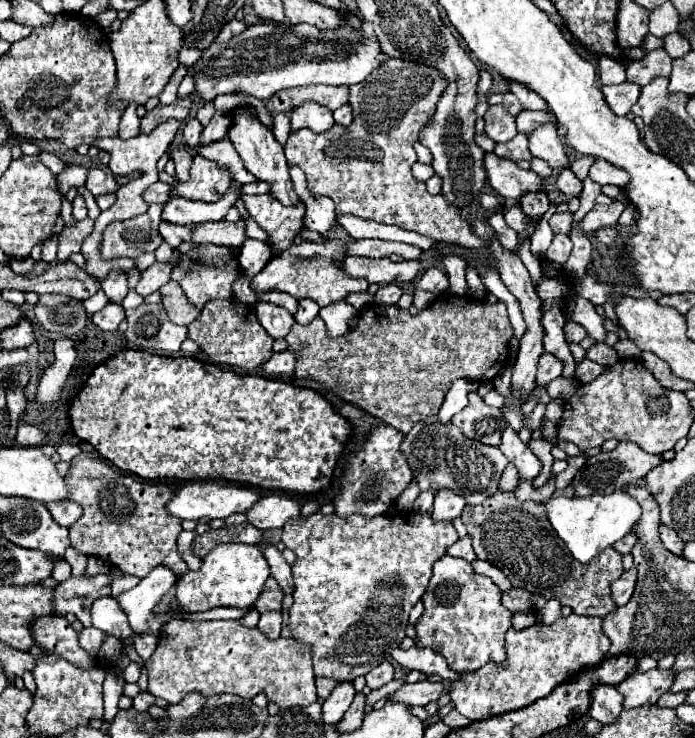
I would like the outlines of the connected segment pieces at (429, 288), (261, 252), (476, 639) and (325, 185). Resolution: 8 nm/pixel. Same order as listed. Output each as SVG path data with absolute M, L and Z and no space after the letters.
M430 268L422 274L422 278L418 278L414 282L414 288L416 290L426 290L426 292L432 292L432 294L444 294L448 290L448 276L446 272L438 270L438 268Z
M246 238L240 248L240 270L252 278L272 260L272 246L262 240Z
M448 554L442 556L434 564L434 574L422 596L426 610L416 624L416 646L426 646L442 654L456 672L478 670L490 660L502 662L506 658L504 634L512 626L512 612L502 606L500 596L500 588L490 578L478 576L470 562Z
M390 58L368 80L350 86L354 120L348 128L336 124L322 134L314 134L312 130L290 134L284 148L286 160L304 170L312 194L334 200L336 212L396 224L438 242L488 248L484 240L472 234L472 228L462 220L456 206L450 206L442 194L428 194L426 184L418 182L410 172L410 166L416 162L414 142L420 136L420 128L434 116L446 86L448 80L440 70Z

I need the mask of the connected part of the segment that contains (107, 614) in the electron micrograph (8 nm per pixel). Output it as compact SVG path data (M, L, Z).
M112 596L98 598L92 604L92 624L94 624L94 628L100 628L120 640L132 636L126 614L122 612L122 608L118 606L118 602Z

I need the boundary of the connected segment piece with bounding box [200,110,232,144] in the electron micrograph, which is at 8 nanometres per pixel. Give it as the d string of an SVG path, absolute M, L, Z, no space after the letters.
M214 112L214 116L212 116L212 120L210 120L210 124L204 128L204 132L202 132L202 136L200 136L200 142L202 144L208 144L208 142L214 142L214 140L220 140L220 138L224 138L226 136L226 132L228 132L228 128L230 128L230 116L226 114L226 112Z

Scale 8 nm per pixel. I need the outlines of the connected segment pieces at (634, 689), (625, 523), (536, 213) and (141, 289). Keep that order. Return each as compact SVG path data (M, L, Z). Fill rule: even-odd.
M654 668L648 672L636 672L628 676L616 688L626 698L624 708L638 708L642 704L656 704L658 698L670 690L674 678L676 674L672 674L672 670Z
M622 490L606 494L606 496L596 494L596 496L586 496L586 498L552 496L546 502L546 516L552 528L564 540L572 556L580 562L590 562L594 556L598 556L602 550L612 546L616 540L632 532L636 520L640 518L640 512L642 512L640 504Z
M530 192L530 194L522 196L520 206L522 206L522 212L524 212L532 222L538 222L538 220L544 216L544 212L550 208L550 202L548 202L546 192Z
M156 262L152 264L148 270L142 272L142 278L136 286L136 292L140 296L148 296L154 290L160 290L166 282L170 282L170 272L172 272L172 264L170 262Z

